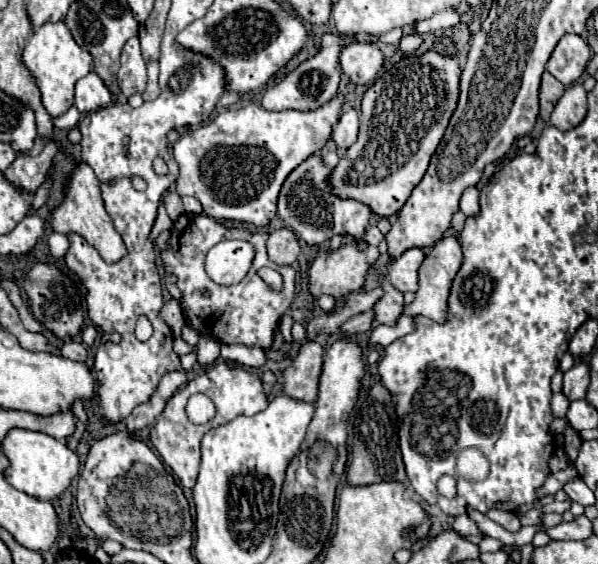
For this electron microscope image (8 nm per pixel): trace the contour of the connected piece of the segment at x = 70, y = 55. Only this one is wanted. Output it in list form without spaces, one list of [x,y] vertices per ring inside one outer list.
[[[63,21],[43,23],[41,27],[37,27],[23,49],[23,61],[33,73],[35,83],[41,91],[41,101],[51,117],[59,117],[73,105],[75,83],[91,71],[91,55],[75,43],[69,27]]]

